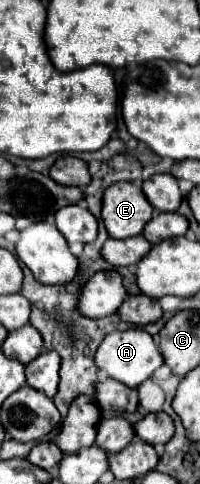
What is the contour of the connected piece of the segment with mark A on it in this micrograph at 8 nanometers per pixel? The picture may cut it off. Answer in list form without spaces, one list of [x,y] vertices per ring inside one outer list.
[[[129,328],[123,332],[111,332],[101,342],[99,350],[95,352],[95,362],[101,372],[105,372],[109,378],[115,378],[131,388],[139,388],[147,378],[153,376],[153,372],[163,364],[163,356],[159,346],[153,342],[151,334],[141,328]]]

